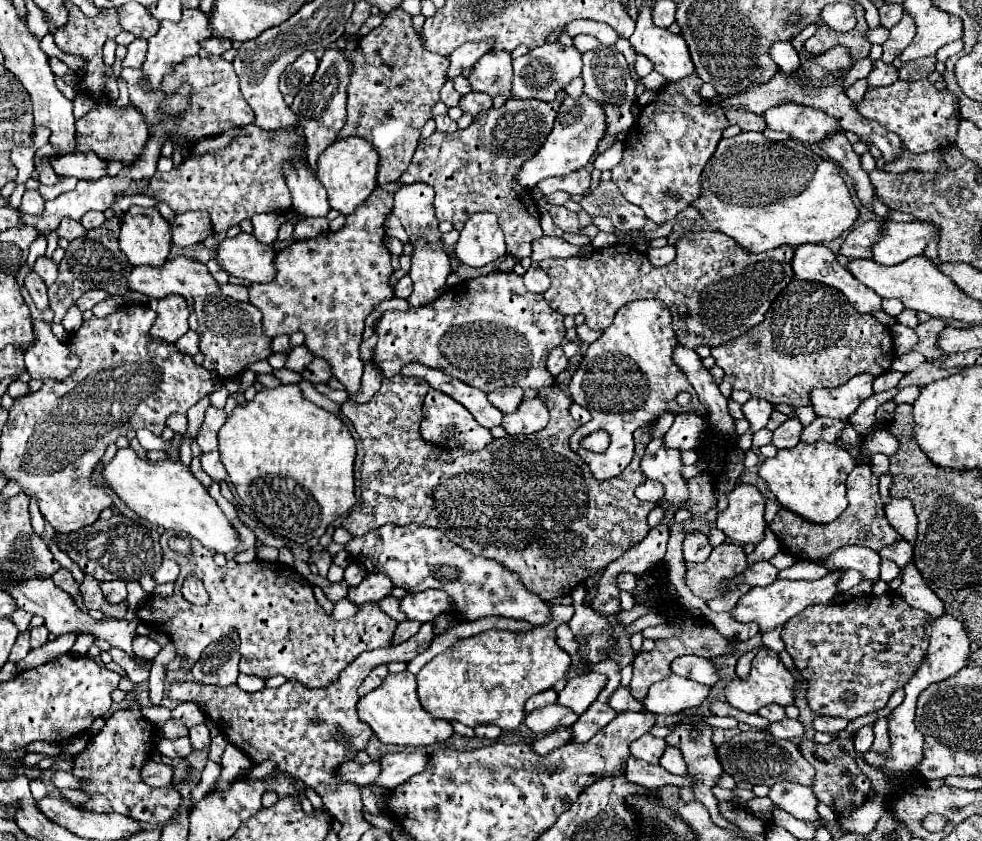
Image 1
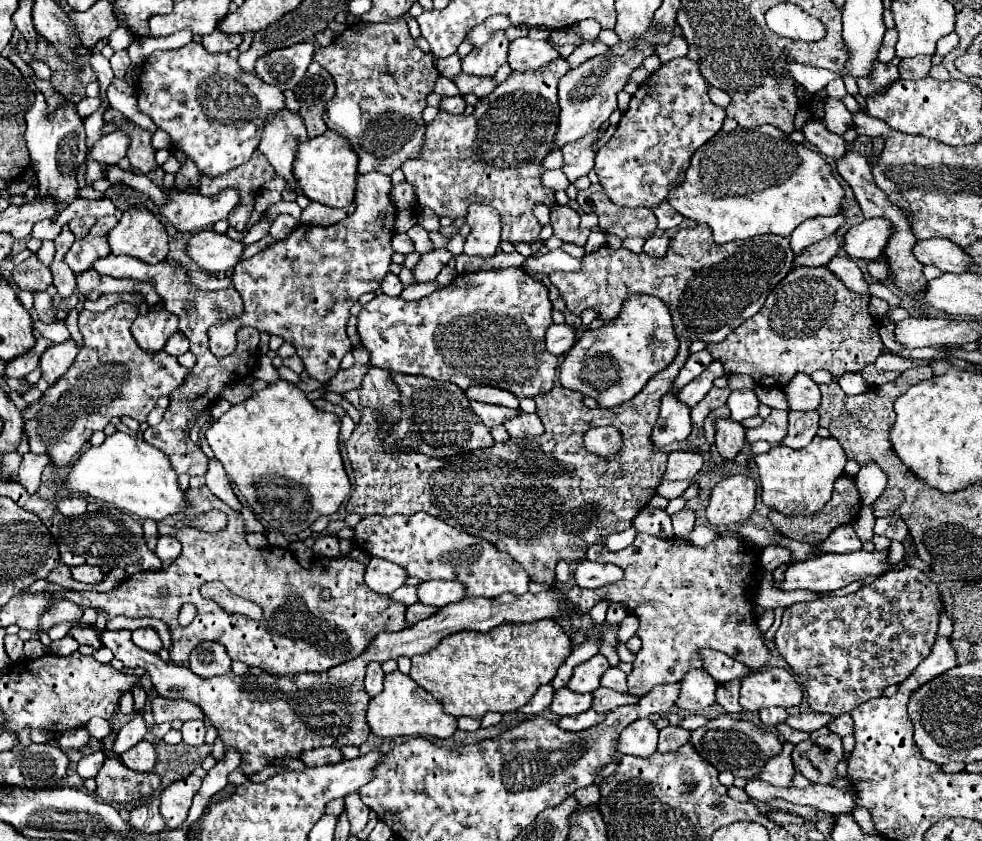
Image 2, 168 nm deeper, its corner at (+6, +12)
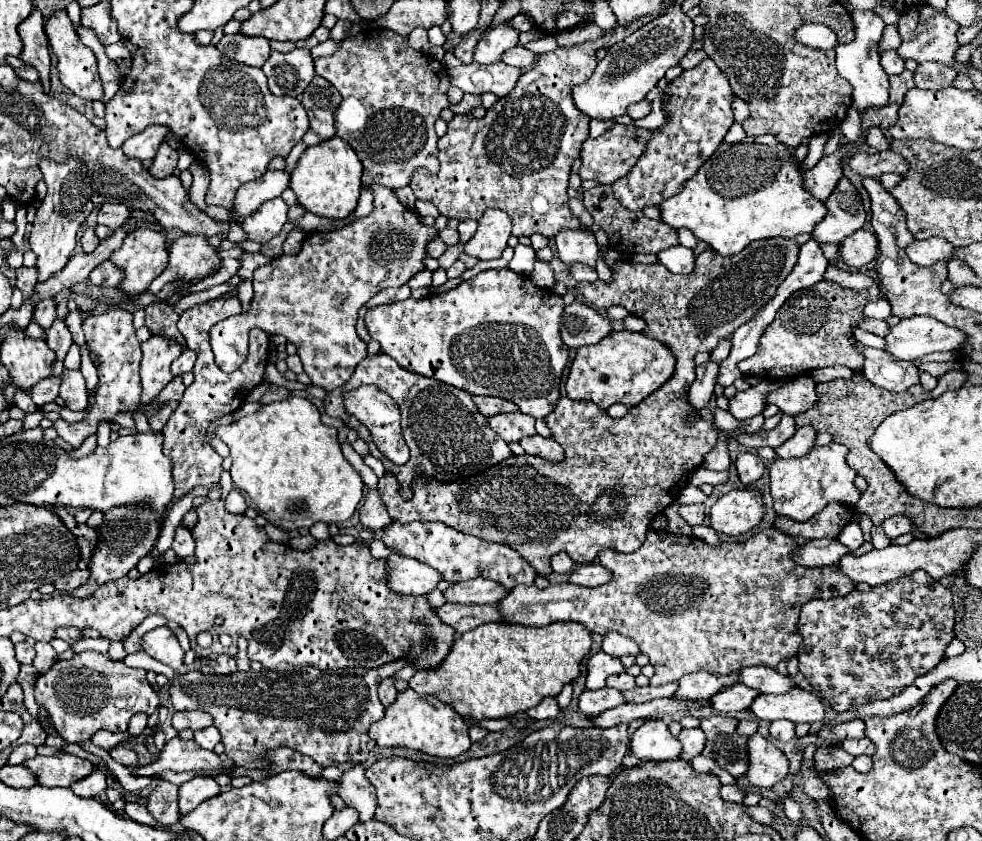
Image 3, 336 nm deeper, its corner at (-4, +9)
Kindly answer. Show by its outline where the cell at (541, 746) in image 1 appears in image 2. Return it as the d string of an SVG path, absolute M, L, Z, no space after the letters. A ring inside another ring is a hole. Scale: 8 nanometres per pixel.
M593 709L581 713L581 715L575 715L575 717L561 717L559 719L559 727L565 729L565 731L585 731L593 725L597 725L599 721L603 721L605 715L601 713L595 713Z

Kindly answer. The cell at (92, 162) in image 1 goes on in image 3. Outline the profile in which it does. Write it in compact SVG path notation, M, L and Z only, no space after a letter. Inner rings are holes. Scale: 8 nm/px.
M165 126L145 128L143 132L131 136L131 138L121 146L121 150L123 150L125 156L129 156L129 158L137 158L137 160L153 158L153 156L157 154L159 144L163 144L167 132L169 132L169 128L165 128Z

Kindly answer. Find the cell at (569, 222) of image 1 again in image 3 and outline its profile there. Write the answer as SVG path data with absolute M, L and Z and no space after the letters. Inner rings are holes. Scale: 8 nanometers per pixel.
M563 230L555 236L555 246L557 246L557 258L567 268L571 268L577 262L595 268L599 248L595 236L589 230Z

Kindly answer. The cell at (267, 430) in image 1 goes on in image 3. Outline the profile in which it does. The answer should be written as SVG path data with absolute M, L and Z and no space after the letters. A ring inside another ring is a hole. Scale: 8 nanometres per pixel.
M291 396L289 400L267 404L259 412L239 418L229 426L219 426L215 434L231 450L233 484L251 498L255 508L261 510L273 526L281 530L299 530L303 526L311 528L315 522L339 524L353 516L363 496L363 480L341 454L337 430L321 424L317 406L313 406L307 398Z

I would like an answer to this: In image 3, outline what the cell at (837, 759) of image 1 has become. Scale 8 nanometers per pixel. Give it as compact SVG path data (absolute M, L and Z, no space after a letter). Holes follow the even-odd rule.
M829 746L829 748L817 748L815 750L815 768L819 772L831 770L831 768L851 766L853 760L855 758L847 752L843 752L843 748L839 748L839 746Z

